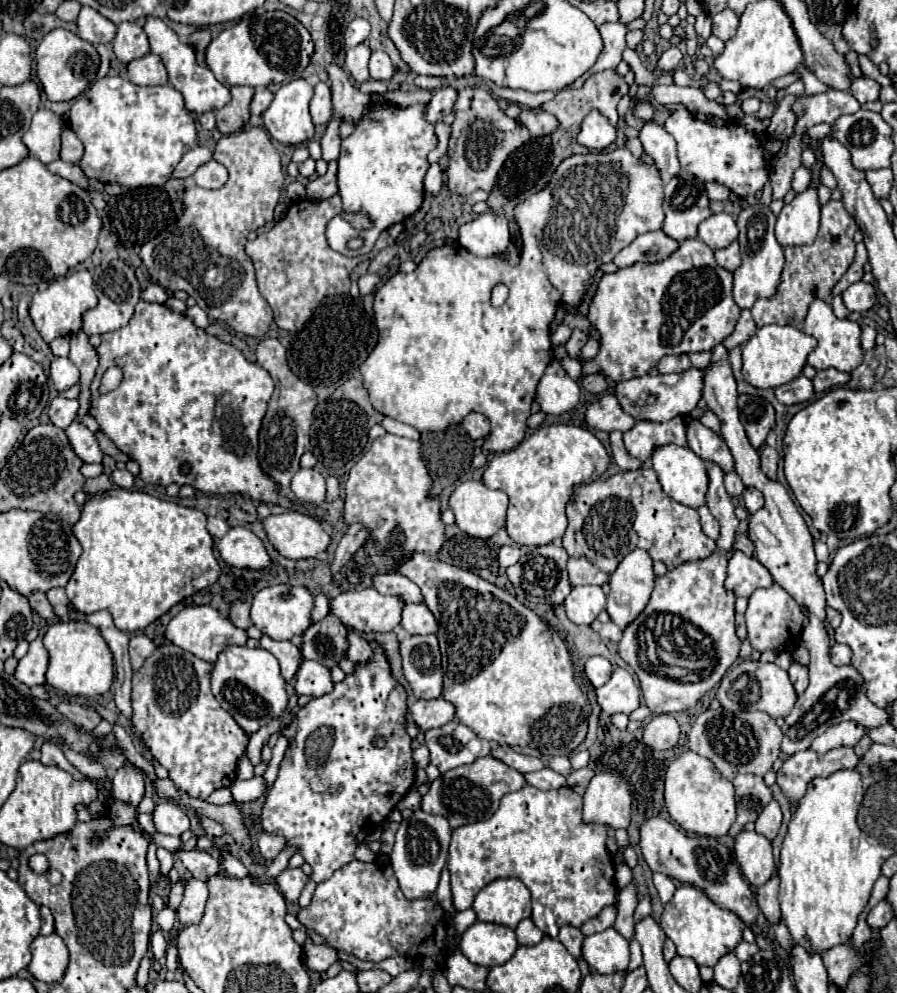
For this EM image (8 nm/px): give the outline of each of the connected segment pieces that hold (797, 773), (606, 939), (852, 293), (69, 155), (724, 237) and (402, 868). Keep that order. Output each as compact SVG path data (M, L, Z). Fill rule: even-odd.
M834 748L824 754L814 750L796 752L784 760L782 768L776 774L776 782L782 792L792 800L792 810L796 802L804 796L808 782L816 776L828 776L840 768L854 768L858 764L858 756L852 748Z
M608 928L600 934L584 938L582 956L588 962L588 966L600 974L624 972L630 960L628 940L620 936L614 928Z
M854 282L842 292L844 306L850 312L868 312L876 302L876 288L866 282Z
M64 128L62 130L62 150L60 150L60 158L68 164L80 164L84 156L84 146L82 142L78 140L78 136L70 130L70 128Z
M726 212L712 214L704 222L700 222L698 238L712 250L720 250L720 248L730 246L730 242L738 238L738 226L734 218L728 216Z
M414 810L410 818L404 818L400 822L400 828L396 832L396 844L390 854L390 862L400 882L400 890L404 892L406 898L412 900L412 898L422 898L436 892L440 872L446 866L450 838L452 838L452 828L448 820L440 814Z

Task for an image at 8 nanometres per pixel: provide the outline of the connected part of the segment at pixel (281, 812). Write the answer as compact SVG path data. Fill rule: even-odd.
M374 640L370 646L374 654L368 662L356 664L352 674L346 674L342 682L334 684L332 692L312 698L304 708L298 710L298 714L292 718L292 724L282 730L290 744L280 764L278 778L266 794L266 802L262 806L264 832L280 834L286 838L286 844L298 846L300 854L312 866L312 878L316 882L324 882L324 878L330 878L334 870L354 860L356 846L362 844L364 838L388 818L388 814L412 788L416 776L412 740L404 728L408 714L408 694L394 678L384 648ZM376 734L386 736L388 742L384 748L372 746L372 738ZM316 774L324 776L326 784L330 786L330 794L316 796L310 792L308 780Z

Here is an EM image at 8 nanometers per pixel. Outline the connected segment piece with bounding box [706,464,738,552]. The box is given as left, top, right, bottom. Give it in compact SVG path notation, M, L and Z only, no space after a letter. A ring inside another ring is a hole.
M710 464L708 468L708 492L706 492L706 506L710 512L716 516L720 522L720 538L718 538L718 548L728 552L734 542L734 532L738 528L738 520L734 516L734 504L732 498L728 496L724 488L724 470L718 464Z

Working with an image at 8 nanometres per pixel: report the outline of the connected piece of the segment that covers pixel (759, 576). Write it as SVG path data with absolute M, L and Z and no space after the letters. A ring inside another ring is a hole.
M734 552L734 556L728 560L726 586L734 590L736 596L750 598L754 590L770 588L772 584L772 576L756 558L748 558L742 552Z

